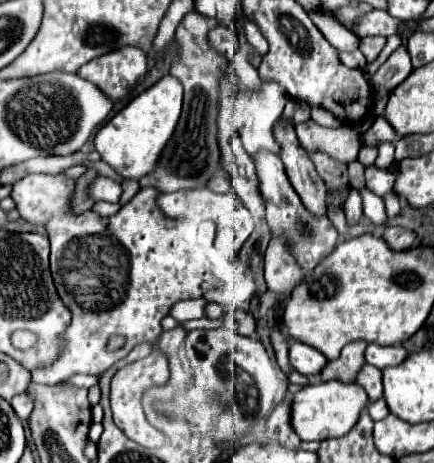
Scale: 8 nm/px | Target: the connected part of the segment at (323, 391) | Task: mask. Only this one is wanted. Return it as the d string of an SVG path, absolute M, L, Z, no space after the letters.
M341 381L313 383L295 393L291 403L291 425L295 433L301 437L301 441L323 441L329 437L343 437L355 427L367 403L369 397L365 389L361 389L361 385L357 383L341 383Z

